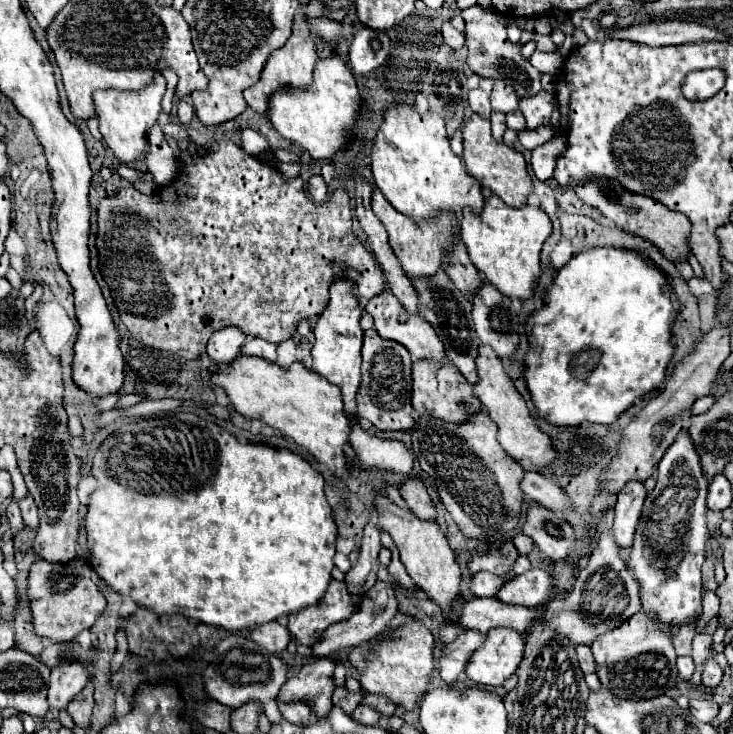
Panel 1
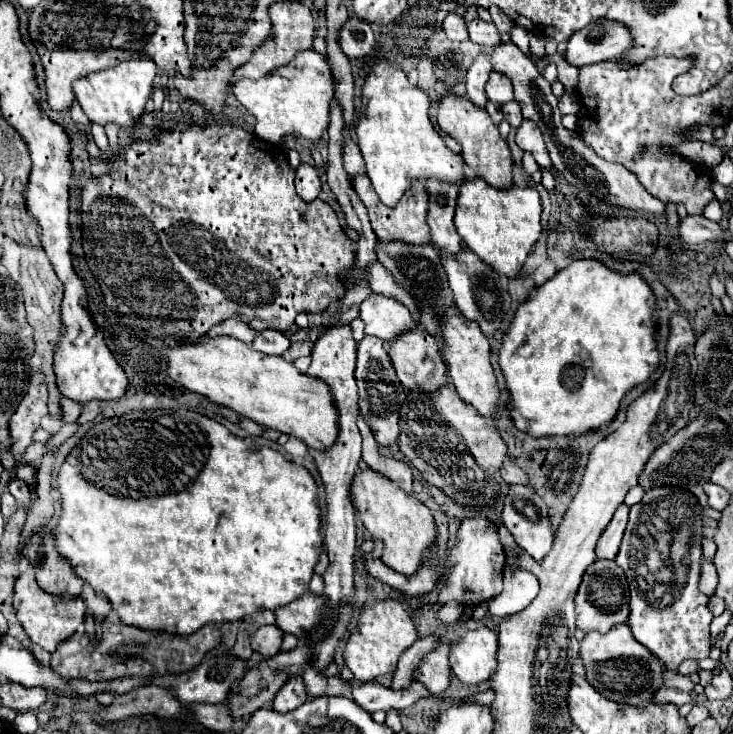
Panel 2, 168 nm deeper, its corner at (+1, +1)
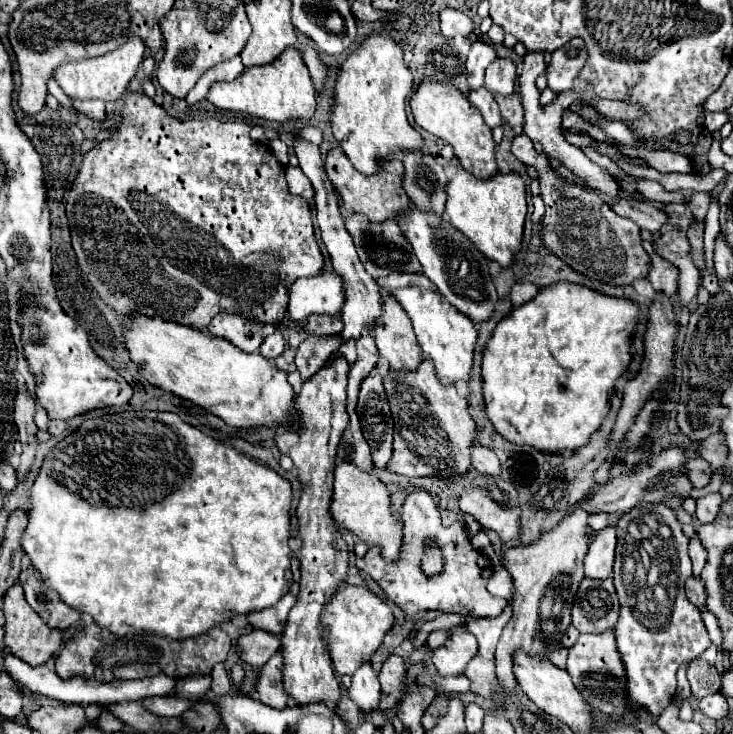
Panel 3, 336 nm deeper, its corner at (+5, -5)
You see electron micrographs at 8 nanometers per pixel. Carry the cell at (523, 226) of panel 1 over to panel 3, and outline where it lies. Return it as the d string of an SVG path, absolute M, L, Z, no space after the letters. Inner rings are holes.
M459 169L447 185L445 215L449 223L459 229L487 259L497 261L501 267L511 267L523 243L523 227L527 217L525 183L517 173L497 173L489 181L481 181L465 169Z

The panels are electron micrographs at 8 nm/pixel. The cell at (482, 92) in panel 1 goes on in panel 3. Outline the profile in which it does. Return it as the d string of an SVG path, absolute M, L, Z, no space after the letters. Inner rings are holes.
M481 39L473 43L473 47L469 49L469 55L467 55L467 85L469 85L469 89L477 89L483 85L485 69L495 59L497 59L497 51L491 43L485 43Z

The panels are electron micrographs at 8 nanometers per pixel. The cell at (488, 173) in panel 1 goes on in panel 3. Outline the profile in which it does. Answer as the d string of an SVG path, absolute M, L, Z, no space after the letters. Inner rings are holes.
M425 79L419 85L417 93L411 97L411 111L419 127L441 137L455 149L455 157L461 161L465 171L473 173L477 179L491 179L493 175L497 175L499 167L495 159L495 141L491 129L485 127L481 113L477 113L477 109L453 83Z

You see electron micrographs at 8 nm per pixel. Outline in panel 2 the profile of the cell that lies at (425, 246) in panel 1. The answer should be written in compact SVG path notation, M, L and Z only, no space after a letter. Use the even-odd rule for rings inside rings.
M357 175L351 179L353 181L353 189L357 191L357 195L361 197L361 201L365 203L367 211L369 211L369 219L371 219L371 227L377 235L379 241L409 241L411 245L425 245L429 243L429 227L427 227L427 193L425 193L425 185L421 181L413 181L409 185L409 189L405 191L405 195L401 197L401 201L395 207L387 207L385 203L379 201L369 177Z

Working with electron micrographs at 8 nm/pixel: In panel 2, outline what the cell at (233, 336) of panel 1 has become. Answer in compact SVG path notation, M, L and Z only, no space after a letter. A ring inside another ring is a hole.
M229 319L229 321L217 323L213 329L209 329L207 335L209 335L209 337L227 335L227 337L235 337L235 339L239 339L239 341L243 341L243 343L249 345L249 343L255 339L257 331L253 331L247 323L243 323L243 321L239 321L239 319Z

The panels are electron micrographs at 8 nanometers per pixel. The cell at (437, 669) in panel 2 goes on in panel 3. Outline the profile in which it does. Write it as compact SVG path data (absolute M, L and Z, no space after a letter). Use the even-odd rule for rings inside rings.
M389 655L379 673L381 681L381 711L393 709L405 695L407 665L399 655Z

